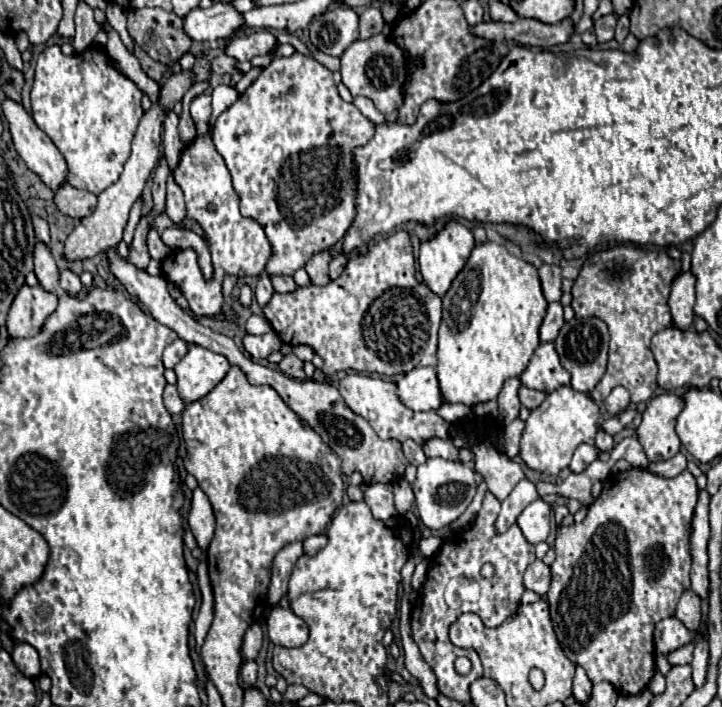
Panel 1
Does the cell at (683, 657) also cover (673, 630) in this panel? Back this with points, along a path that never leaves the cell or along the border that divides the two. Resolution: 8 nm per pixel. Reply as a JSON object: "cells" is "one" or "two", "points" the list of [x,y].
{"cells":"two","points":[[666,655],[669,652],[673,652],[673,650],[677,650],[677,648],[681,648],[681,646],[686,646],[690,641],[695,641]]}

